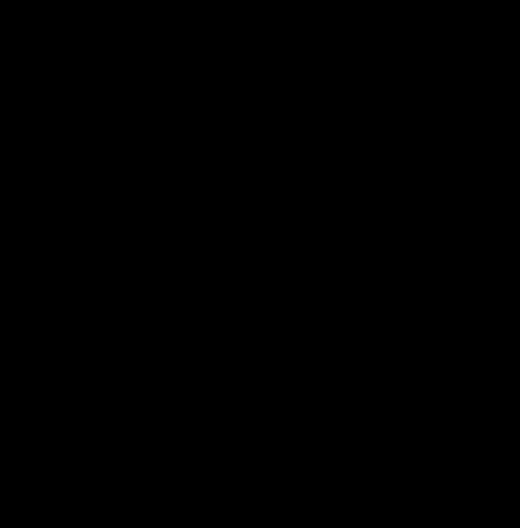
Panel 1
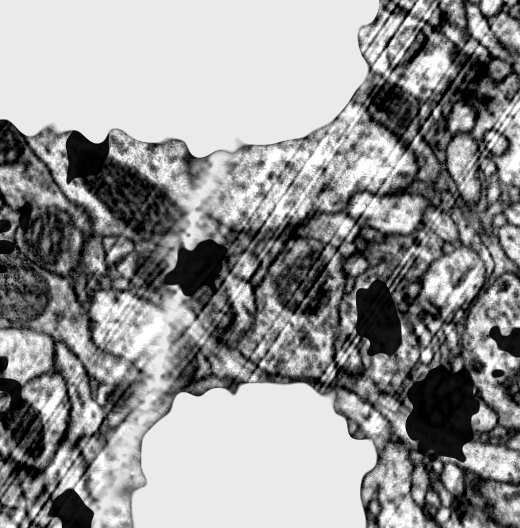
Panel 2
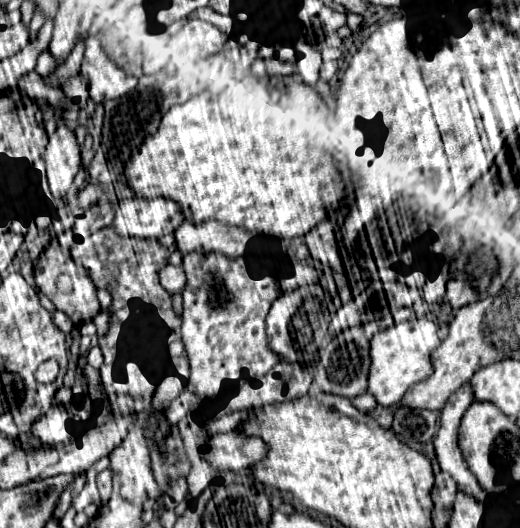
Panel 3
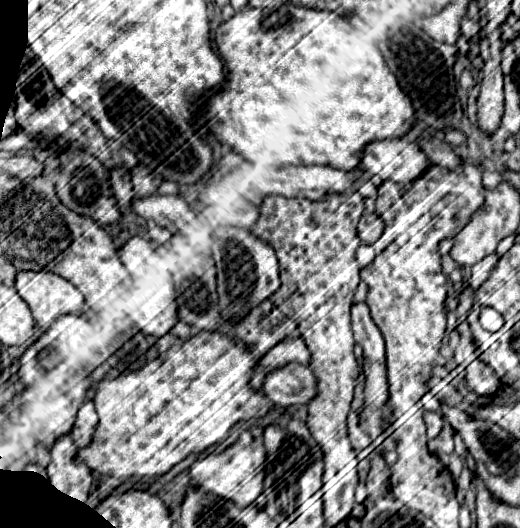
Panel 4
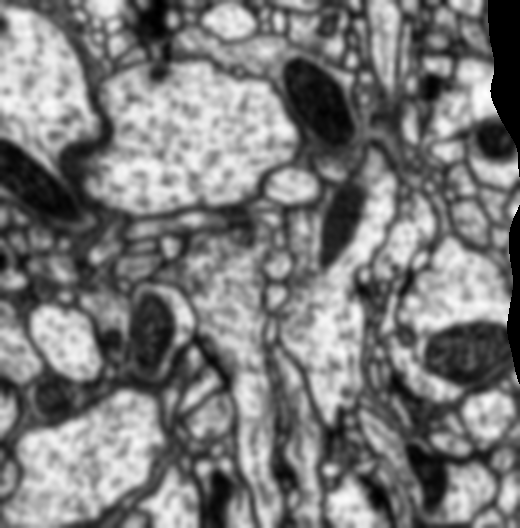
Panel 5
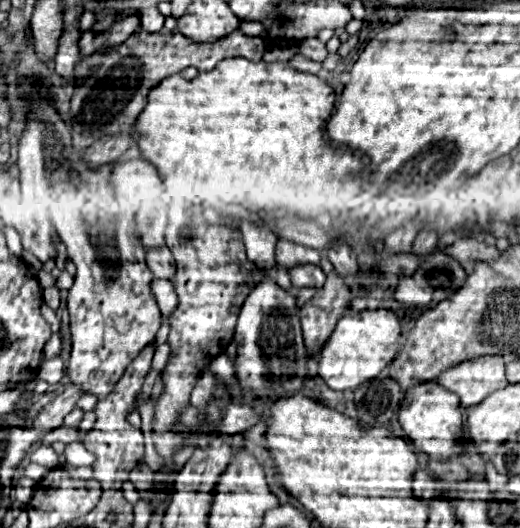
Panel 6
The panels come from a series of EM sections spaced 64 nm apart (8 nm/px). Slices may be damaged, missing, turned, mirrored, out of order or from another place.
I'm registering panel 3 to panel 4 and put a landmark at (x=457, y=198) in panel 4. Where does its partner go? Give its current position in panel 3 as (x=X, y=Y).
(x=88, y=251)

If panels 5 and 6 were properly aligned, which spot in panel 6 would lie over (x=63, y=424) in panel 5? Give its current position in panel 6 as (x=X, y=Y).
(x=361, y=431)

